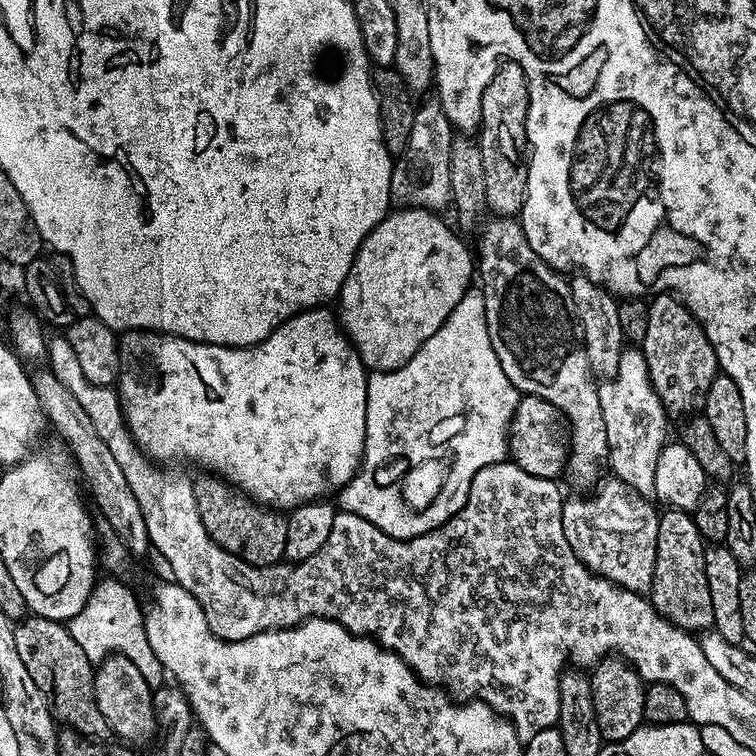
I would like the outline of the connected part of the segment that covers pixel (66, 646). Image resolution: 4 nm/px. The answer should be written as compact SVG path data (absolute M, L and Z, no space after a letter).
M32 614L16 624L14 643L18 645L18 654L22 654L22 662L26 662L30 678L34 678L34 686L44 691L53 717L82 736L103 737L100 735L108 732L108 724L94 698L94 664L82 654L82 646L74 642L67 627L59 620L47 620Z

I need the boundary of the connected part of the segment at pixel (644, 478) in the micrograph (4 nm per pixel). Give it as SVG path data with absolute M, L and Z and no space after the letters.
M636 346L625 347L615 374L599 385L603 421L606 422L608 461L615 479L621 480L637 497L651 497L655 490L658 458L666 443L670 417L648 376L648 363Z

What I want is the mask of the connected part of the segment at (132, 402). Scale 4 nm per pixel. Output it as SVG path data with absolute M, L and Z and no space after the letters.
M321 306L305 312L297 312L270 333L262 342L251 344L248 348L227 348L217 344L203 344L197 340L187 340L181 336L170 336L151 330L129 330L119 337L120 375L118 377L118 395L120 408L124 411L124 423L136 445L153 461L189 460L192 464L201 464L201 469L215 474L233 484L251 500L257 500L265 508L291 510L300 504L309 504L311 500L327 497L328 491L339 490L351 481L360 469L364 458L366 442L366 402L370 387L370 372L364 367L356 348L344 335L337 313L331 307Z

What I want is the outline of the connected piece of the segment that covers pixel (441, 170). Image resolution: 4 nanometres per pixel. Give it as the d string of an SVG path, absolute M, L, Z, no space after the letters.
M428 96L417 105L413 129L406 150L393 161L391 170L391 198L397 207L418 207L440 212L451 203L450 150L454 139L454 129L439 97Z

